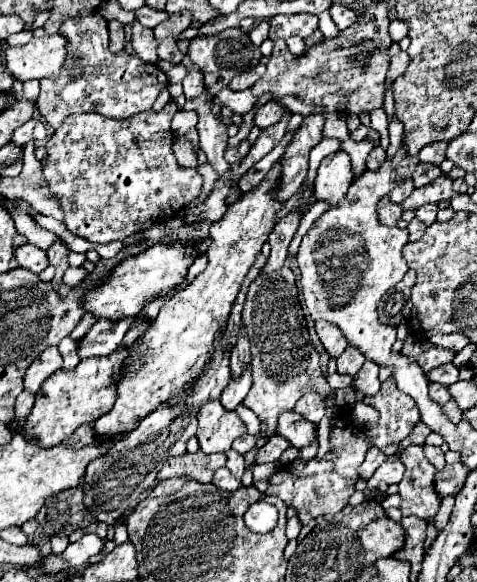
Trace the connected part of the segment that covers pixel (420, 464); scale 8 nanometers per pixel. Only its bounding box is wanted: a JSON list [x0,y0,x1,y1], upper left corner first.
[398,446,441,520]

